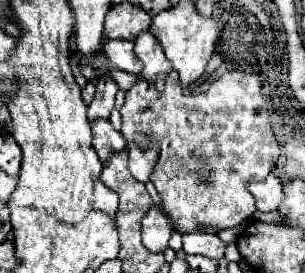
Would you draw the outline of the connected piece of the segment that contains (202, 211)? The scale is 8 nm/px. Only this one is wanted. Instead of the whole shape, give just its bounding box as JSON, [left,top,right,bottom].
[120,71,280,233]

